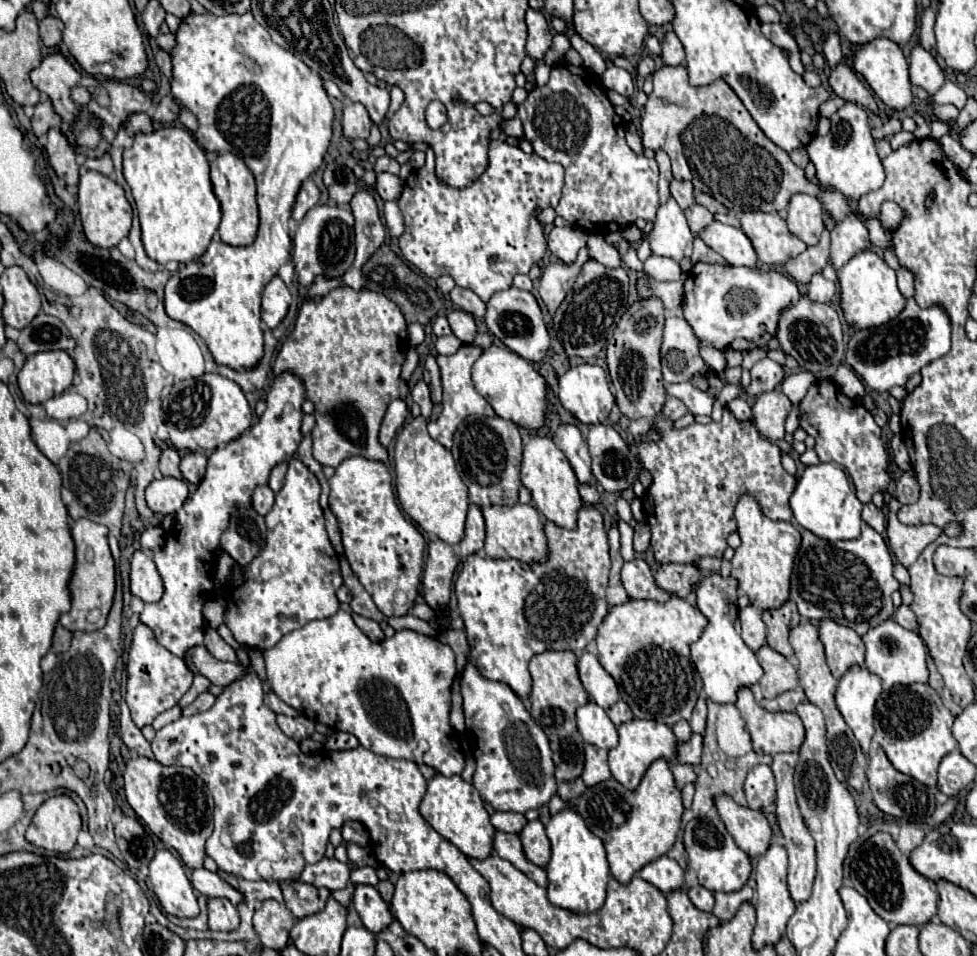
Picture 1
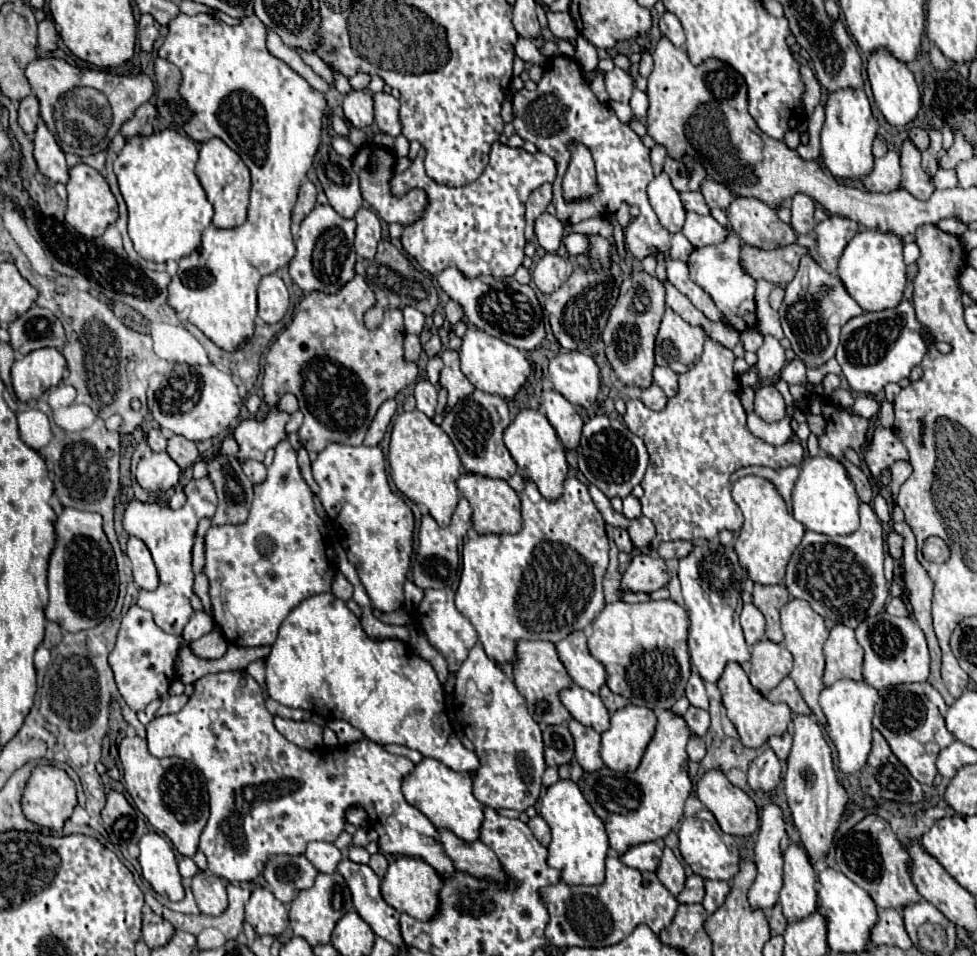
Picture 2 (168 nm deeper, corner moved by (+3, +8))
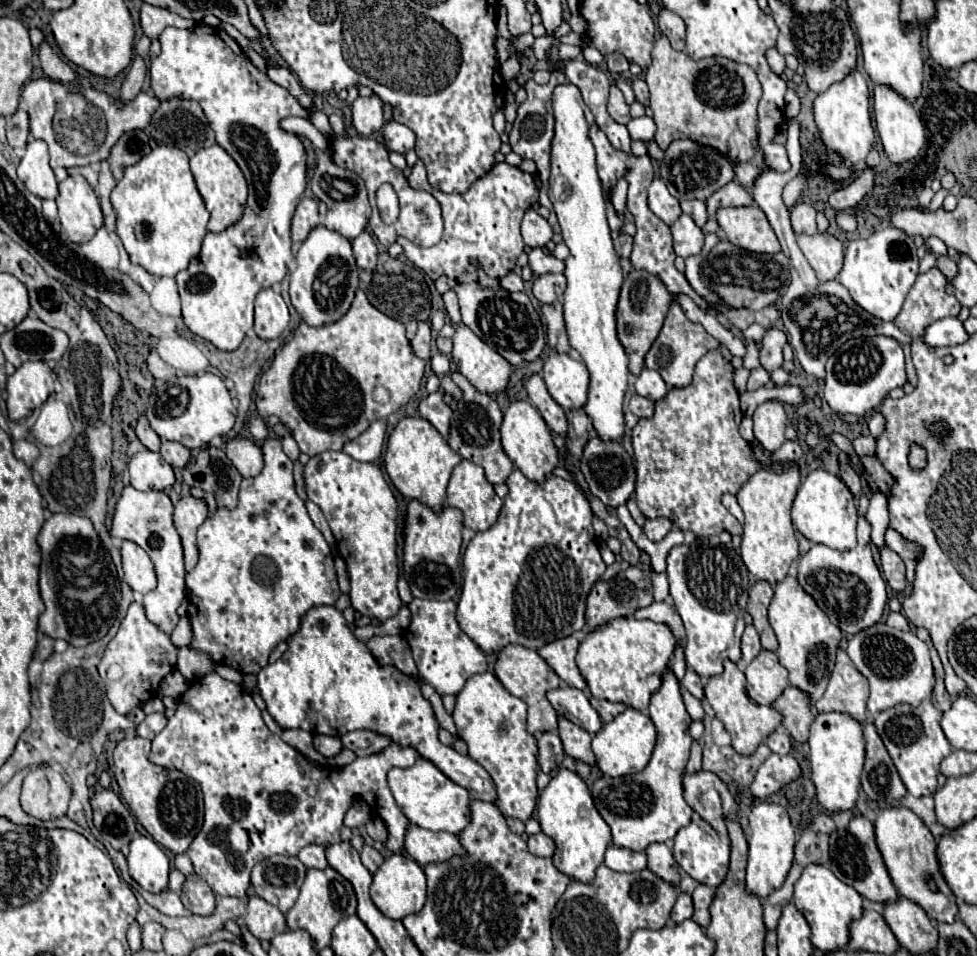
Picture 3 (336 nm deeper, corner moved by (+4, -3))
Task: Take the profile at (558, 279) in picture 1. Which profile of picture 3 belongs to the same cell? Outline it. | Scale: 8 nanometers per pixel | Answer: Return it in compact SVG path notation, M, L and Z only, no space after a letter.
M547 273L547 275L539 275L533 283L533 295L541 301L541 303L553 303L557 299L561 299L565 291L565 275L561 273Z

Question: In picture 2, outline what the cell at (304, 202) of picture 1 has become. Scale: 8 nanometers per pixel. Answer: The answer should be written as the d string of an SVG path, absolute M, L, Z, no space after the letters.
M306 180L302 186L300 186L300 194L298 194L298 202L294 206L294 212L292 212L292 222L294 224L300 224L308 214L310 210L316 206L316 186Z

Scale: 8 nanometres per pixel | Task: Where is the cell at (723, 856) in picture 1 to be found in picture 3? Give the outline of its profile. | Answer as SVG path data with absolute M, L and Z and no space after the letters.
M695 815L687 827L677 831L673 855L677 863L683 867L683 871L687 871L695 881L709 887L719 887L725 881L729 871L730 847L727 844L719 839L717 831L709 827L701 817Z

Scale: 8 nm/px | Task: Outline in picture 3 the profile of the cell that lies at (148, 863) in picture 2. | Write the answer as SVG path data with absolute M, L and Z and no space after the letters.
M137 837L129 845L127 865L131 877L149 893L163 893L169 885L169 859L151 837Z

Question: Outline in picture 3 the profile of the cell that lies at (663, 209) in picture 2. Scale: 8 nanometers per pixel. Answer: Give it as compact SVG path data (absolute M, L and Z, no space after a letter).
M653 179L649 185L649 209L667 225L673 225L681 217L679 201L667 191L661 179Z

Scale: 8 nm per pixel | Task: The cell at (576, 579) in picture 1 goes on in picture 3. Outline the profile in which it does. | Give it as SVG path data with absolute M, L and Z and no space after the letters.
M513 469L505 483L509 493L503 499L499 521L491 529L477 533L463 553L463 589L455 615L459 627L485 653L501 651L509 643L521 643L525 647L535 647L533 643L547 645L581 631L587 625L587 597L605 571L595 541L593 511L571 481L553 475L543 485L537 485L519 469Z

